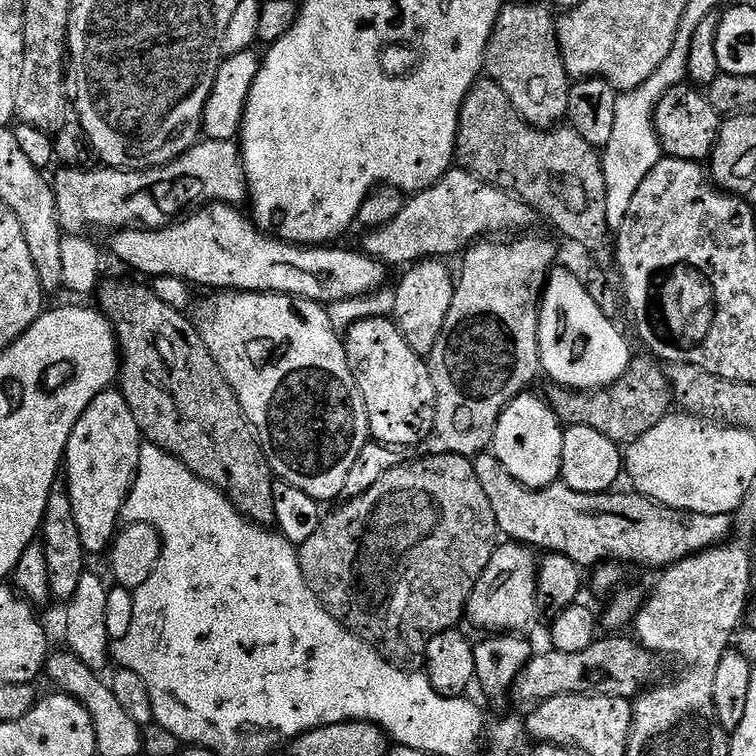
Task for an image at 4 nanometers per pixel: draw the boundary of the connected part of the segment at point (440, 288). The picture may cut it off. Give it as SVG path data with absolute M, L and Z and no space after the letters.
M440 258L421 260L409 267L408 272L400 280L396 288L396 297L392 300L391 319L398 326L402 338L418 355L427 357L438 342L438 334L442 334L442 326L446 326L446 314L450 314L450 305L454 303L454 290L457 277L447 268Z

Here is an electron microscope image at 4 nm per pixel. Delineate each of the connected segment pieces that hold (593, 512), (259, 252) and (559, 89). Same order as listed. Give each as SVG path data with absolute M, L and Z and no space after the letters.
M491 451L480 453L475 457L474 470L478 474L478 482L482 482L482 490L486 490L486 496L490 498L490 504L494 506L494 518L496 519L496 527L501 533L504 532L509 541L525 545L533 550L541 550L545 553L557 552L566 558L570 558L580 567L581 570L592 570L605 562L619 562L625 566L631 564L641 564L644 568L657 568L663 570L669 564L677 564L686 558L690 558L699 552L705 552L711 548L717 548L719 544L725 543L729 539L728 536L734 532L734 520L732 516L726 514L694 514L690 510L678 510L671 508L665 504L659 504L656 500L651 500L649 496L642 496L635 490L627 490L628 492L620 492L621 490L613 490L610 492L599 492L598 494L582 494L578 490L570 490L570 486L566 486L563 482L557 482L546 486L545 488L527 488L522 482L518 482L506 470L506 466L502 466L502 462L498 462L498 458L492 455Z
M209 204L201 207L199 210L193 211L191 214L185 215L183 218L167 224L165 228L122 228L111 233L112 236L112 252L125 264L128 268L133 268L136 272L141 272L144 276L152 276L151 278L163 278L169 276L175 280L184 281L185 285L201 284L204 288L216 288L212 290L231 290L233 292L276 292L279 296L297 296L298 298L306 298L313 300L325 306L333 306L332 304L340 304L343 300L356 300L359 296L368 296L375 288L380 288L384 284L385 265L379 260L375 260L363 250L351 252L348 248L336 248L340 246L301 246L299 244L290 244L286 240L279 239L259 228L247 215L240 213L239 207L231 204Z
M505 3L484 55L487 79L502 86L506 98L510 98L514 110L526 123L541 130L557 127L567 117L572 89L556 37L557 17L549 8L544 4Z

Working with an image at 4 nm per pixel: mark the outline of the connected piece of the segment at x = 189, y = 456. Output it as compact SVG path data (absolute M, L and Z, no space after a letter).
M105 279L98 289L99 296L99 311L104 313L116 333L121 359L118 388L138 422L141 437L178 458L198 478L218 489L247 520L261 526L275 525L272 467L238 402L236 391L222 374L218 362L214 362L210 350L206 350L206 342L202 342L195 323L189 317L187 320L181 309L162 302L155 287L149 285L147 288L144 284Z

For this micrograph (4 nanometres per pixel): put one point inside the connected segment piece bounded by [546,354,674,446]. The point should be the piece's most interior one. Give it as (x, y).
(640, 399)

